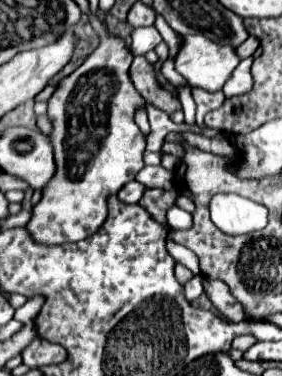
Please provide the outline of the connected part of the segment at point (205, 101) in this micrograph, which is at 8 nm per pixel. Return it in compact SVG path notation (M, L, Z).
M195 89L195 91L193 91L193 99L195 99L195 103L197 103L197 125L205 127L205 113L209 113L209 111L221 107L223 101L225 101L225 95L223 95L223 91L209 93L209 91L203 91L203 89Z

